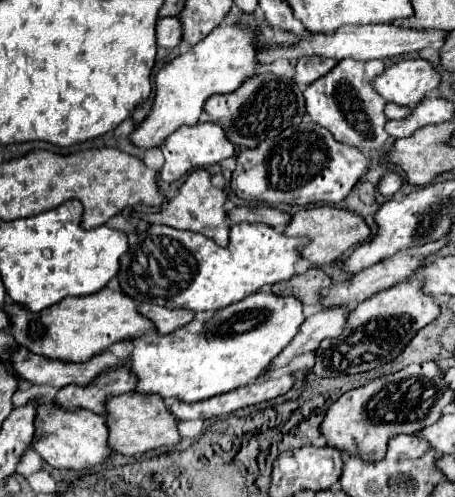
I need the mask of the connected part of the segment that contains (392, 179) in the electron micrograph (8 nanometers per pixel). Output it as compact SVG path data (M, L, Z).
M386 172L378 182L378 192L382 196L394 196L402 188L402 184L404 184L404 180L398 172Z

